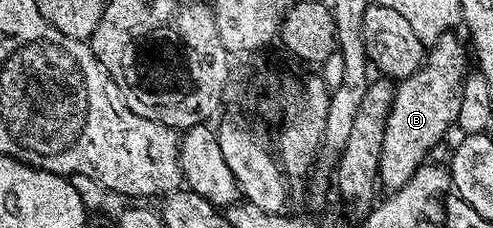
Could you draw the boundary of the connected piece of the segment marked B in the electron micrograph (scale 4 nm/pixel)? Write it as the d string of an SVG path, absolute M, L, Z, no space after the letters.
M449 31L439 37L427 50L420 69L395 86L392 106L384 123L377 169L379 184L383 188L385 185L385 190L401 189L413 180L429 160L428 152L443 139L448 128L456 125L460 88L464 86L464 75L470 65L465 42L460 42L456 35Z

